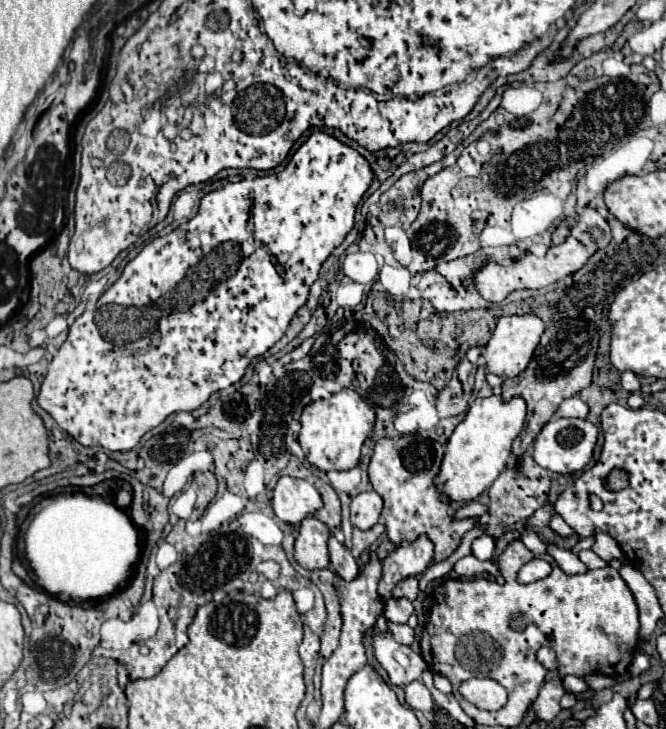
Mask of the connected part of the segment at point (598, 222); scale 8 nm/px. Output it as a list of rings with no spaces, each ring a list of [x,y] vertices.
[[[585,207],[577,225],[571,229],[571,235],[585,247],[603,249],[611,241],[611,227],[595,209]]]

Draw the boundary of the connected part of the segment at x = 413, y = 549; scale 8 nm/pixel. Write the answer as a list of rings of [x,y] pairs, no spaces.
[[[427,535],[417,537],[413,543],[399,545],[393,553],[383,559],[383,577],[379,581],[379,595],[383,599],[391,597],[393,587],[407,579],[425,573],[433,563],[433,541]]]

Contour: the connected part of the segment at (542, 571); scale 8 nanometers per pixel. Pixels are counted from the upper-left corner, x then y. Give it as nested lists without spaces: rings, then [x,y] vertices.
[[[535,557],[527,565],[521,567],[517,579],[519,579],[519,583],[533,583],[533,581],[545,579],[549,573],[551,573],[551,565],[545,559],[537,559]]]

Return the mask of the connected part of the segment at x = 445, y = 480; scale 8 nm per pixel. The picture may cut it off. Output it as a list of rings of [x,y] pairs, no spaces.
[[[491,395],[487,399],[475,399],[467,409],[465,419],[455,427],[453,435],[447,441],[447,449],[443,455],[441,471],[433,481],[435,487],[447,495],[451,501],[473,501],[483,491],[491,487],[491,483],[505,469],[507,459],[511,455],[511,443],[521,433],[525,425],[525,401],[511,399],[503,403],[499,395]]]

